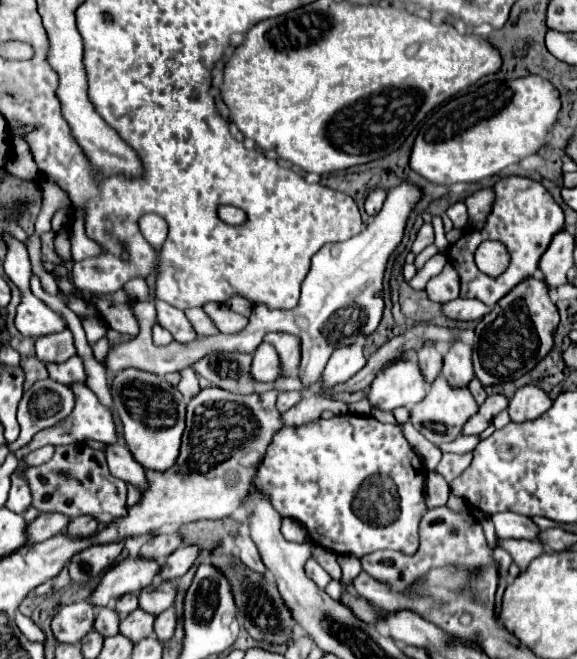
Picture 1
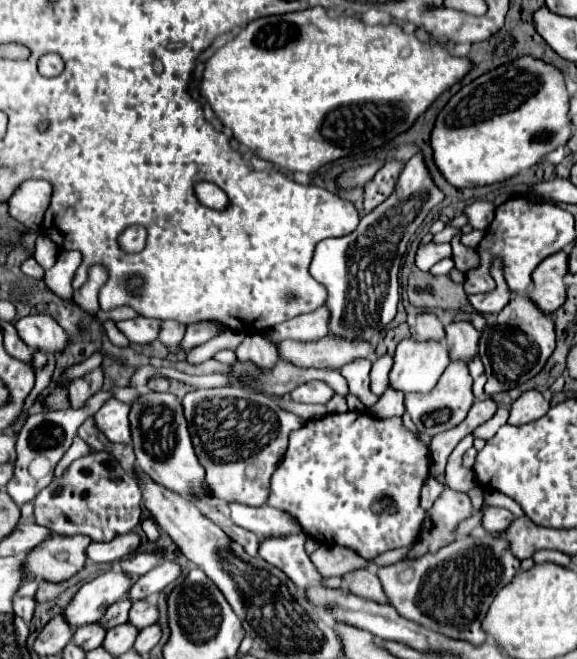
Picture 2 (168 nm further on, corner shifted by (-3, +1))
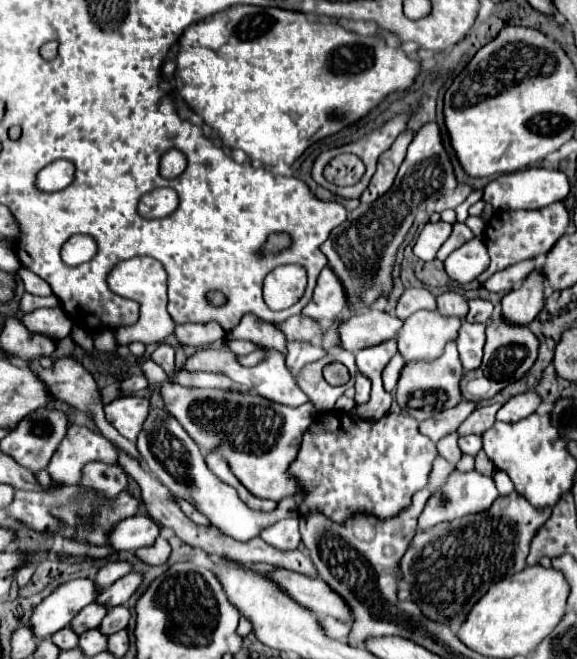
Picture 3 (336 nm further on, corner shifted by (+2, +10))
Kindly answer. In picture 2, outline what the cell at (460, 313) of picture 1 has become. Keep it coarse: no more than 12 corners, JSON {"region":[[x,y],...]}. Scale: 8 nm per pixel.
{"region":[[499,263],[491,269],[496,288],[468,296],[479,313],[499,313],[511,301]]}

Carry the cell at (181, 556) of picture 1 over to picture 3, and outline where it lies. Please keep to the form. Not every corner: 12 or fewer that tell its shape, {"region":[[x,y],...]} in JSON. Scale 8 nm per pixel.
{"region":[[130,572],[102,590],[96,602],[126,604],[140,588],[142,574]]}

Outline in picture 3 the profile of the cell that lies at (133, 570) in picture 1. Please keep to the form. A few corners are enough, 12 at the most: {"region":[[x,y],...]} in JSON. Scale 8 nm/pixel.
{"region":[[90,578],[56,588],[34,608],[30,626],[44,638],[66,628],[96,602]]}

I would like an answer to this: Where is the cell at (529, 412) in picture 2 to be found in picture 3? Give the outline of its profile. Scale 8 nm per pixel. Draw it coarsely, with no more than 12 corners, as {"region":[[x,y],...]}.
{"region":[[530,390],[510,398],[496,420],[518,422],[540,406],[540,396]]}

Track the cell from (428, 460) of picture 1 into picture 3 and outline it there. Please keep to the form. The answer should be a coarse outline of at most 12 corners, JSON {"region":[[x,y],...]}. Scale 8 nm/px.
{"region":[[356,374],[356,404],[366,402],[370,396],[370,380]]}

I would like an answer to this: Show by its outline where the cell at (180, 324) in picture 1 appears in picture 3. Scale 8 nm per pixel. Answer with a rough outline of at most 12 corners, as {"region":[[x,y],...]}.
{"region":[[160,344],[152,360],[166,370],[174,372],[174,348]]}

